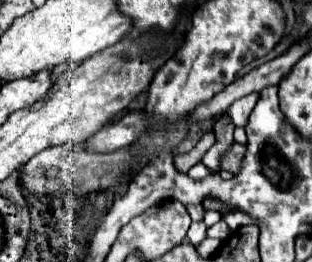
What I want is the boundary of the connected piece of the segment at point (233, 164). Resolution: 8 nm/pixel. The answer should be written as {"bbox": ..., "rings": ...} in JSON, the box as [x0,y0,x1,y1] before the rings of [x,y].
{"bbox":[221,142,245,174],"rings":[[[233,142],[231,150],[221,156],[221,170],[229,170],[229,172],[237,174],[239,166],[241,166],[241,160],[243,160],[243,154],[245,154],[245,146]]]}

